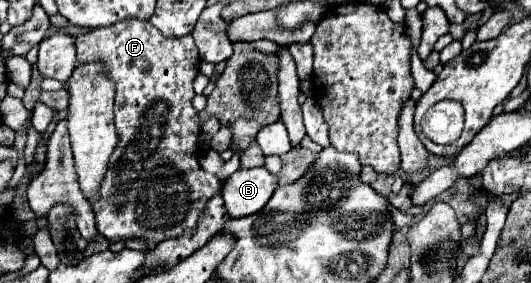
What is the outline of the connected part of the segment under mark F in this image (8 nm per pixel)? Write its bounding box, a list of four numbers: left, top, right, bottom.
[75,20,221,244]

